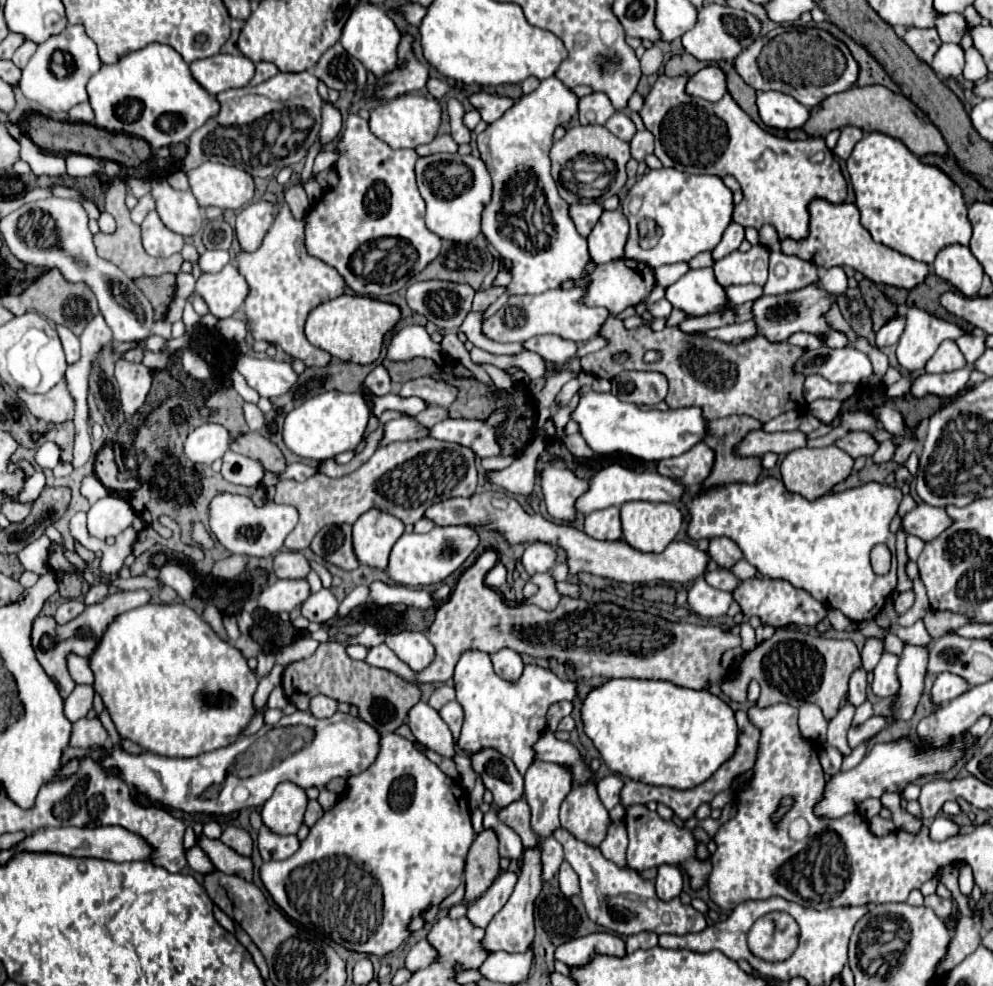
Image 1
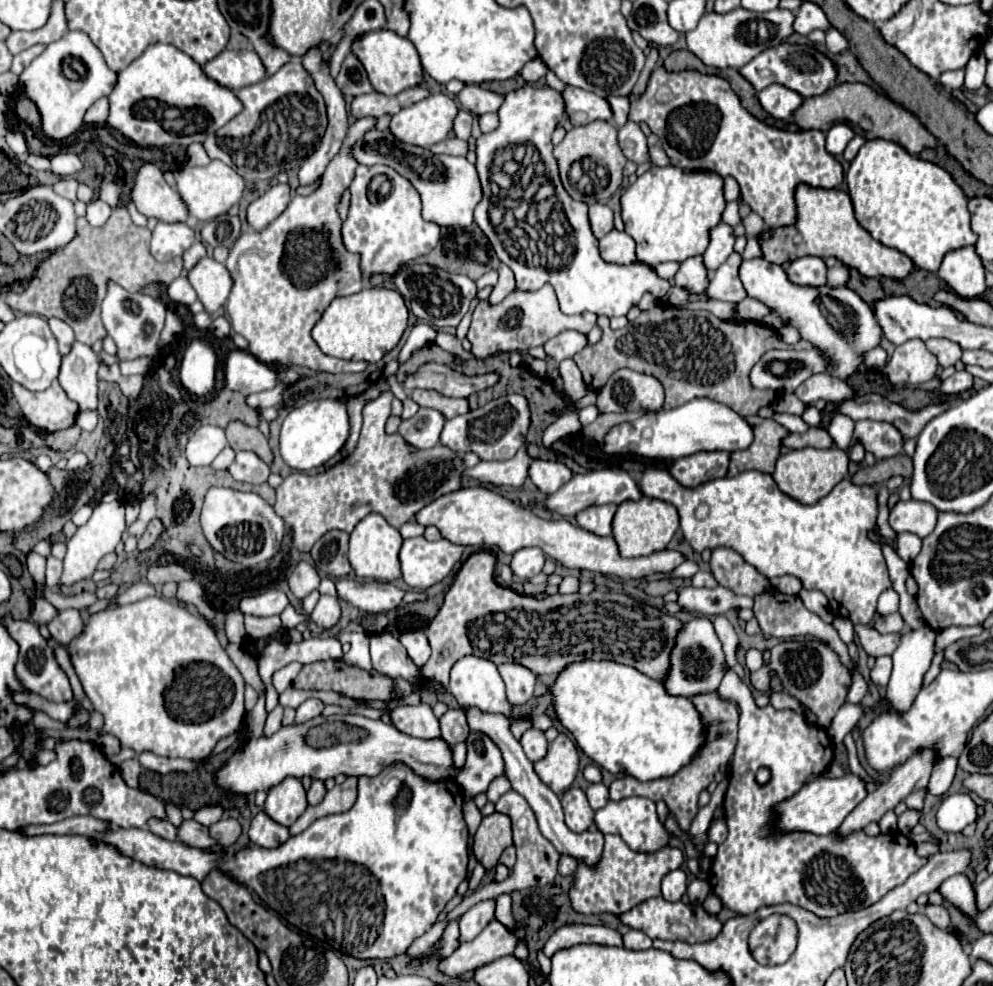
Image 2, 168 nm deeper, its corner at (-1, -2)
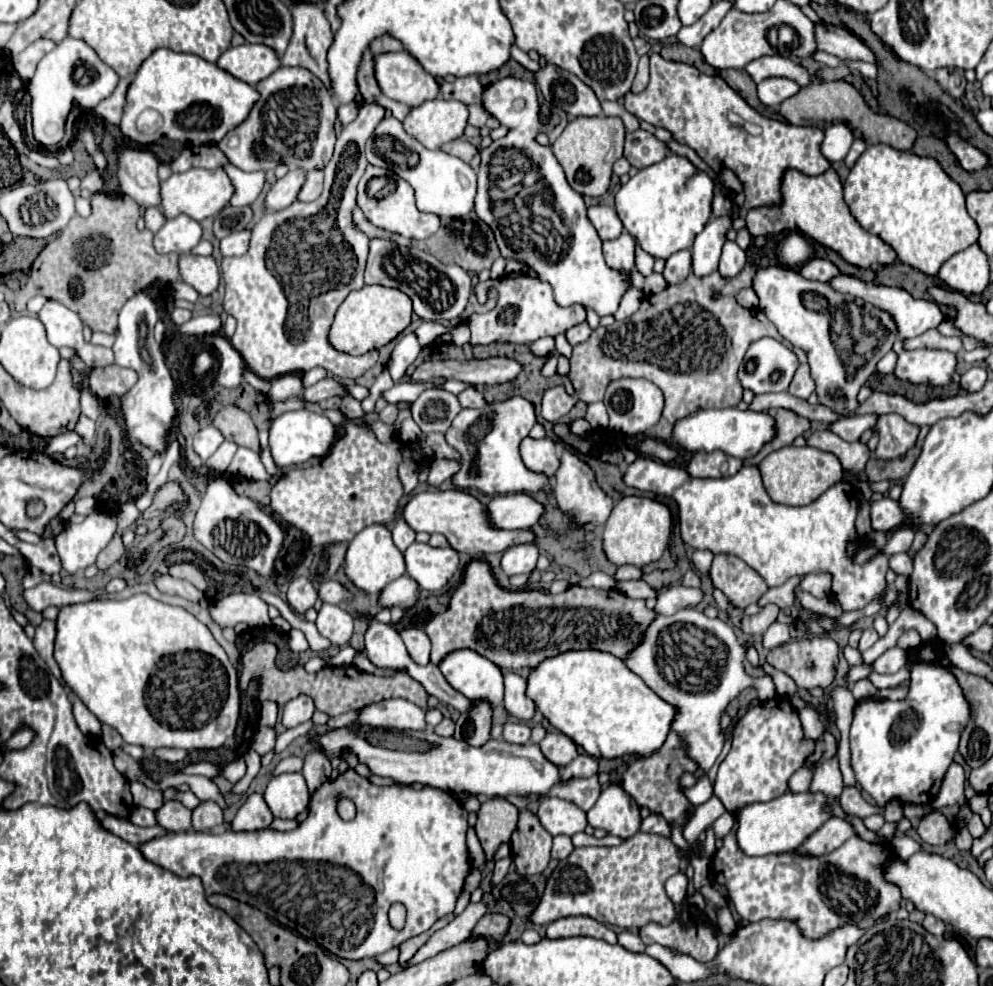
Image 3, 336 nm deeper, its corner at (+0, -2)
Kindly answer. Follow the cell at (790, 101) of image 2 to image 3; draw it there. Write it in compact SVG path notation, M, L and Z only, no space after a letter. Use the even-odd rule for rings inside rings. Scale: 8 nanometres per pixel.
M767 78L763 82L757 84L757 94L759 100L765 106L777 108L783 100L791 98L793 94L799 92L799 84L795 84L795 80L787 80L787 78Z

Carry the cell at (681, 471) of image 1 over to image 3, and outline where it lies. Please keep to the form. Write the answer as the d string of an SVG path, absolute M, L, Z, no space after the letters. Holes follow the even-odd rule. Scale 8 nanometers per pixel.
M697 452L691 458L687 472L697 478L725 478L737 474L741 466L743 460L737 460L723 452Z

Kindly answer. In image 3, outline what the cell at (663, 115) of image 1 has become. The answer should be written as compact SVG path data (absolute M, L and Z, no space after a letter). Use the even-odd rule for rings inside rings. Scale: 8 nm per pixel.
M649 54L649 70L651 80L647 88L639 94L627 92L625 96L625 108L637 116L639 120L645 120L657 128L667 128L673 132L673 138L681 144L691 146L697 156L707 162L715 172L721 172L723 168L731 168L737 178L743 182L745 192L745 208L757 208L757 206L769 206L781 200L781 178L787 168L795 168L803 174L817 176L823 174L831 164L821 154L821 142L823 142L823 130L815 126L793 126L787 122L779 122L773 118L765 118L759 112L755 112L721 76L707 76L701 74L695 66L683 64L683 62L671 62L663 60L659 54ZM751 128L757 128L759 134L753 134Z

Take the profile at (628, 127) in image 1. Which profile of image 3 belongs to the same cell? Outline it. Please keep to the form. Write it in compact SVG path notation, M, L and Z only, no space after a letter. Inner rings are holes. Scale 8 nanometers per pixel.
M637 130L629 132L625 138L625 158L635 168L645 168L655 162L661 162L669 154L671 150L667 148L667 144L657 140L651 132Z

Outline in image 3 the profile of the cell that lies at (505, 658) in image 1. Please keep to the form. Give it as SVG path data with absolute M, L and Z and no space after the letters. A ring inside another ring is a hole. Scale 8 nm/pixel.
M507 672L505 674L505 710L519 720L531 720L535 716L535 704L525 696L527 680Z

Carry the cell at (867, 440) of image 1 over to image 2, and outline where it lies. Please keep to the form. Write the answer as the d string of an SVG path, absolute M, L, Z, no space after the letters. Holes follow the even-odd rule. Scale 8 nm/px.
M858 420L850 446L856 444L862 444L866 452L872 452L876 460L884 460L902 450L902 434L888 422Z

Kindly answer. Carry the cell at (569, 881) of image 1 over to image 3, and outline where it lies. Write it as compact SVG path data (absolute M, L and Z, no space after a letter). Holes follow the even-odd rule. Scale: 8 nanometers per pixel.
M555 836L553 838L553 850L551 850L551 856L555 860L563 860L571 854L573 850L573 844L571 844L571 838L569 836Z

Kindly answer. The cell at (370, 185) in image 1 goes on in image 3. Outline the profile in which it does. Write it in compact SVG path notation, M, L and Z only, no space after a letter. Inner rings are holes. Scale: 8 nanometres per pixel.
M367 166L365 170L365 176L361 178L359 182L359 196L357 196L357 206L363 210L363 214L369 218L371 224L383 228L383 230L389 230L389 232L399 232L401 236L407 236L411 240L425 240L429 236L433 236L439 228L439 216L435 214L425 214L425 212L419 212L417 206L415 206L415 196L413 196L413 188L399 176L395 176L393 172L389 170L383 170L383 168L377 168L377 166ZM375 176L381 176L381 178L387 178L387 186L383 188L383 194L381 198L371 198L367 196L367 184L371 178Z

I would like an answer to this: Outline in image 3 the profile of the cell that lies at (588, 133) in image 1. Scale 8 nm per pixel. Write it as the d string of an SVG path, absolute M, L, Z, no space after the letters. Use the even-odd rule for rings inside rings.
M593 116L593 118L573 118L567 122L561 136L553 142L551 150L557 162L563 166L569 186L585 196L601 196L609 190L611 182L611 166L617 158L623 156L625 142L625 126L621 118L609 116Z

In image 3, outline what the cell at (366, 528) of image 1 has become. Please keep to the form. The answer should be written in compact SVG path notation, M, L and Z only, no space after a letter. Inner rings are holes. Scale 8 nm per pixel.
M371 524L363 528L347 546L345 554L345 576L365 594L377 594L385 584L405 574L403 554L395 548L391 540L391 530L383 524Z

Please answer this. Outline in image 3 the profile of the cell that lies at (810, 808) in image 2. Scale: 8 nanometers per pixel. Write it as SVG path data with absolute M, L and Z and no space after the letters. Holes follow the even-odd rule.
M803 792L803 794L783 794L775 800L769 802L755 802L755 804L747 804L739 810L737 816L737 830L735 830L735 838L739 848L747 854L747 856L765 856L765 854L783 854L783 852L791 852L795 850L807 836L811 836L827 818L839 817L850 821L855 828L856 833L867 842L875 842L879 840L877 833L868 830L863 820L858 817L852 817L839 806L839 802L831 804L831 810L825 810L827 798L823 794L811 794L811 792Z

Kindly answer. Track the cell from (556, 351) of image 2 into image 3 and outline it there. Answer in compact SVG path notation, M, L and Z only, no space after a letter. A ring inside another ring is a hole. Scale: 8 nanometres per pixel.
M587 322L577 324L575 328L569 328L569 330L565 332L565 336L567 336L567 340L569 340L571 344L579 344L579 342L587 340L587 338L589 338L589 334L591 334L591 328L589 328L589 324L587 324Z

